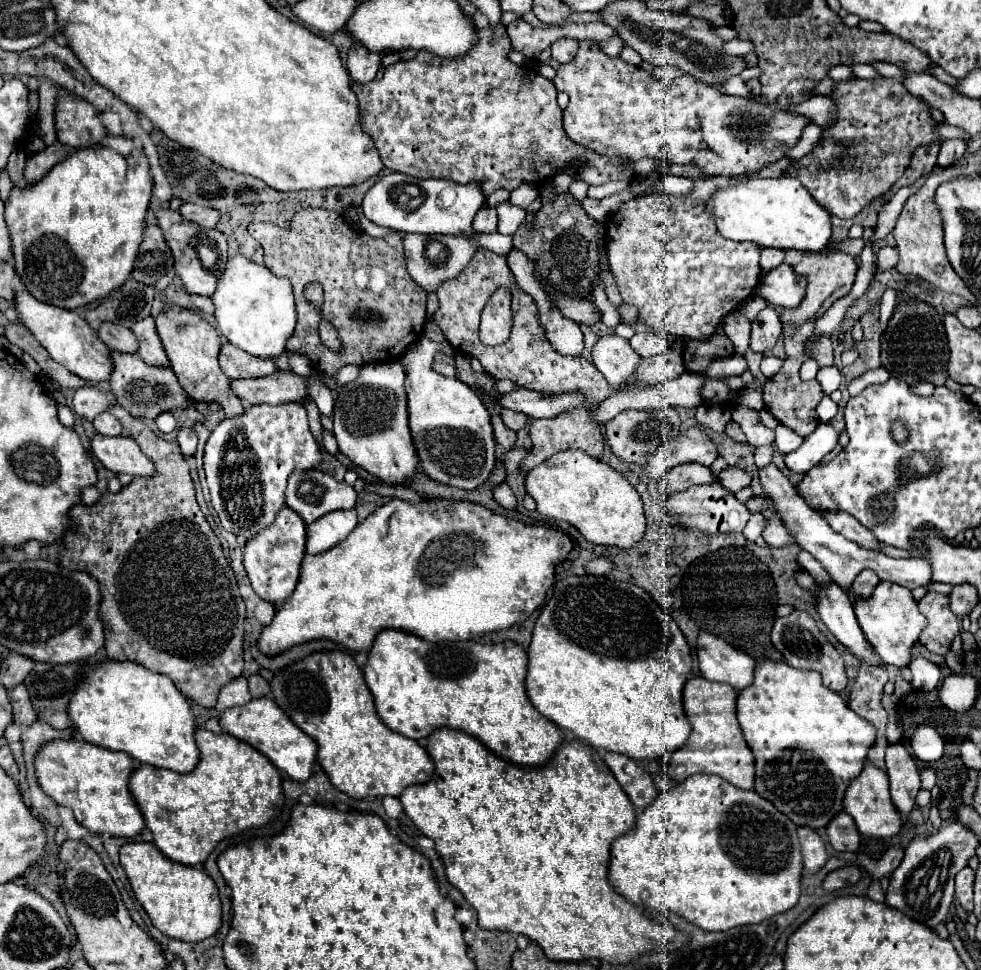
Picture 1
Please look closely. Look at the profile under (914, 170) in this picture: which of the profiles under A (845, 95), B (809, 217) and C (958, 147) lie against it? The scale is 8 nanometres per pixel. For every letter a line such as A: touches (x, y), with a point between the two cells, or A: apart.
A: touches (910, 163)
B: apart
C: touches (937, 154)

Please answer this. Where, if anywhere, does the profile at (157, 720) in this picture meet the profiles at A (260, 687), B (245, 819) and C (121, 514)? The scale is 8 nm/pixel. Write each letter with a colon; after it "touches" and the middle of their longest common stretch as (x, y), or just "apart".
A: apart
B: touches (172, 769)
C: touches (153, 671)

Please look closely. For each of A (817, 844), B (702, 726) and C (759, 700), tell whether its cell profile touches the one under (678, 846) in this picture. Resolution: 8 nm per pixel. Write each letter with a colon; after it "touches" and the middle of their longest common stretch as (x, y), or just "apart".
A: touches (800, 849)
B: touches (717, 775)
C: touches (775, 807)

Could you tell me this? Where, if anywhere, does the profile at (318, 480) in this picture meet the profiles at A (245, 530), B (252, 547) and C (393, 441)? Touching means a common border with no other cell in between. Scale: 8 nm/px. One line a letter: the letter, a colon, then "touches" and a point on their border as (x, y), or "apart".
A: touches (288, 479)
B: touches (297, 514)
C: apart

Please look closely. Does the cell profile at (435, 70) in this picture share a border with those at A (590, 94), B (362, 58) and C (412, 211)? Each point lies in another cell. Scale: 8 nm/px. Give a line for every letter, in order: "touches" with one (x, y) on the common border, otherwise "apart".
A: touches (587, 146)
B: touches (368, 81)
C: touches (435, 177)

